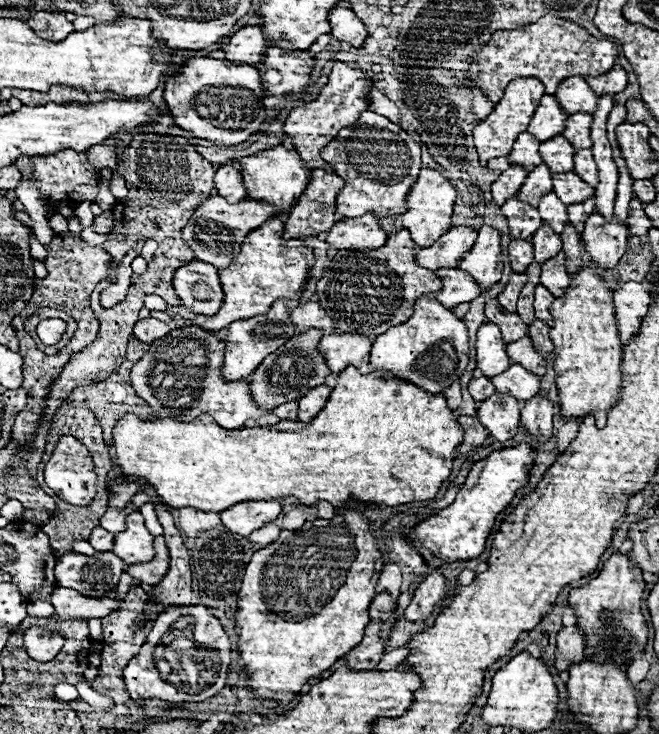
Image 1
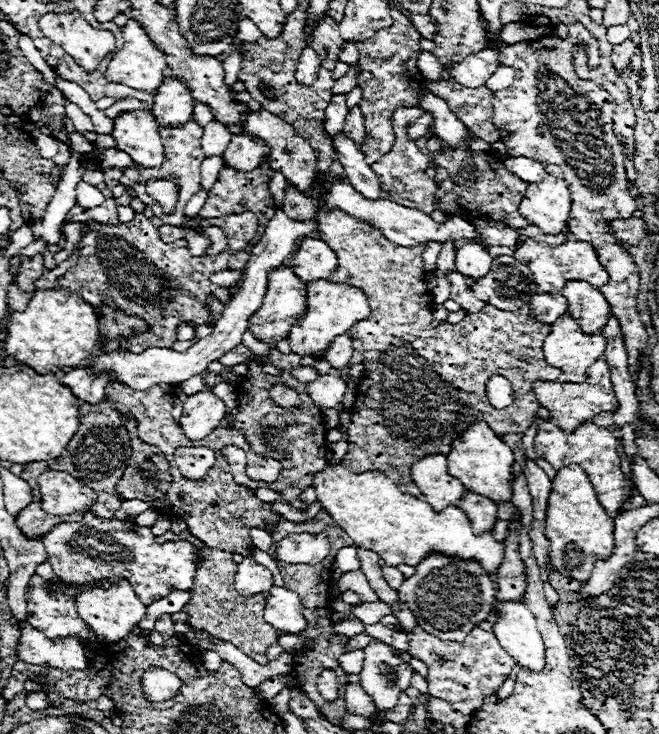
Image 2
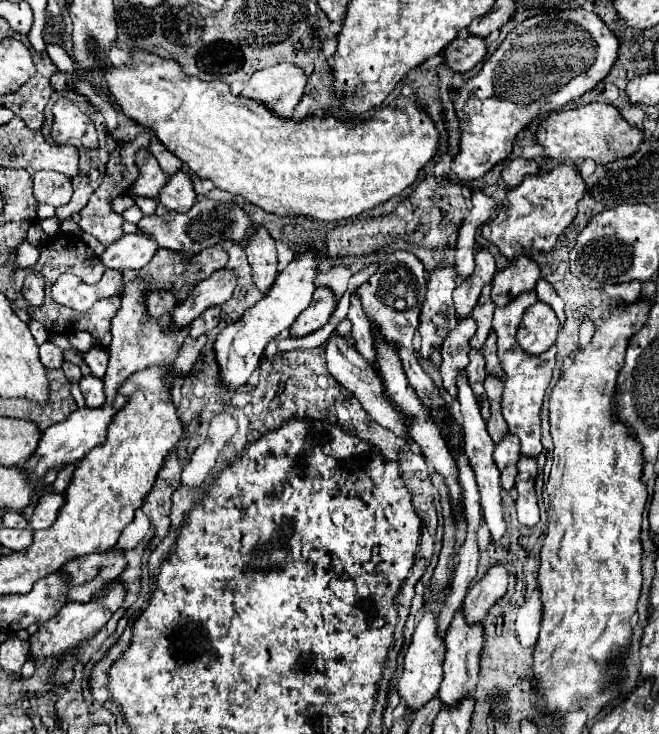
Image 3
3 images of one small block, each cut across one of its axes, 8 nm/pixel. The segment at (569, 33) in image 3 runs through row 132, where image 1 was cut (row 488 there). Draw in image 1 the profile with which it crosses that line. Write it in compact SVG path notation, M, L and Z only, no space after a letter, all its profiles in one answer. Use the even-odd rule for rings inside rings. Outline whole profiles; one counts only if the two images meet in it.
M520 444L514 448L496 450L488 458L477 461L464 480L460 492L456 494L456 500L436 516L418 522L410 530L408 538L418 540L422 548L426 548L432 556L448 564L456 560L478 558L484 552L486 538L492 530L498 512L502 512L512 502L518 488L528 484L528 474L532 468L530 454L530 446Z

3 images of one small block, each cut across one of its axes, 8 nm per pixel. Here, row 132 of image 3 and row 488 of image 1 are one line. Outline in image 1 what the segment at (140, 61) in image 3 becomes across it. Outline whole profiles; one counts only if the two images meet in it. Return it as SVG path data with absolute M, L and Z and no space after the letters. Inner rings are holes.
M348 366L338 376L338 382L336 382L336 386L334 386L334 390L332 390L332 394L328 398L328 404L308 424L288 420L288 422L278 422L274 426L266 426L266 428L224 430L208 414L202 414L196 422L176 422L172 418L142 422L136 414L128 414L114 426L112 436L114 436L112 452L116 454L114 462L122 468L122 472L128 478L134 478L134 480L146 480L168 506L172 506L172 508L196 508L196 510L202 510L202 512L224 512L224 508L230 508L232 504L238 504L238 502L244 502L244 500L284 500L284 498L290 498L290 496L294 496L304 506L330 502L334 508L344 508L348 502L370 502L370 504L384 504L384 506L400 506L400 504L418 502L418 500L432 500L436 496L438 488L442 486L442 482L450 476L452 454L456 450L456 444L460 444L464 432L460 430L454 412L446 406L446 400L444 400L442 394L432 396L432 394L416 388L414 384L408 384L408 382L402 382L402 380L396 380L396 378L382 380L376 374L362 376L354 366Z

